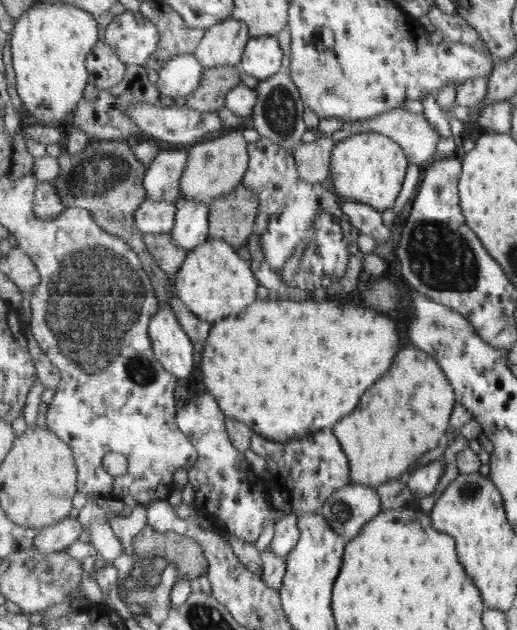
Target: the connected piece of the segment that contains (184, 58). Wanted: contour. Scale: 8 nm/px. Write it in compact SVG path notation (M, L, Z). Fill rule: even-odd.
M194 53L173 57L159 70L156 85L161 94L172 99L188 97L201 86L205 66Z

